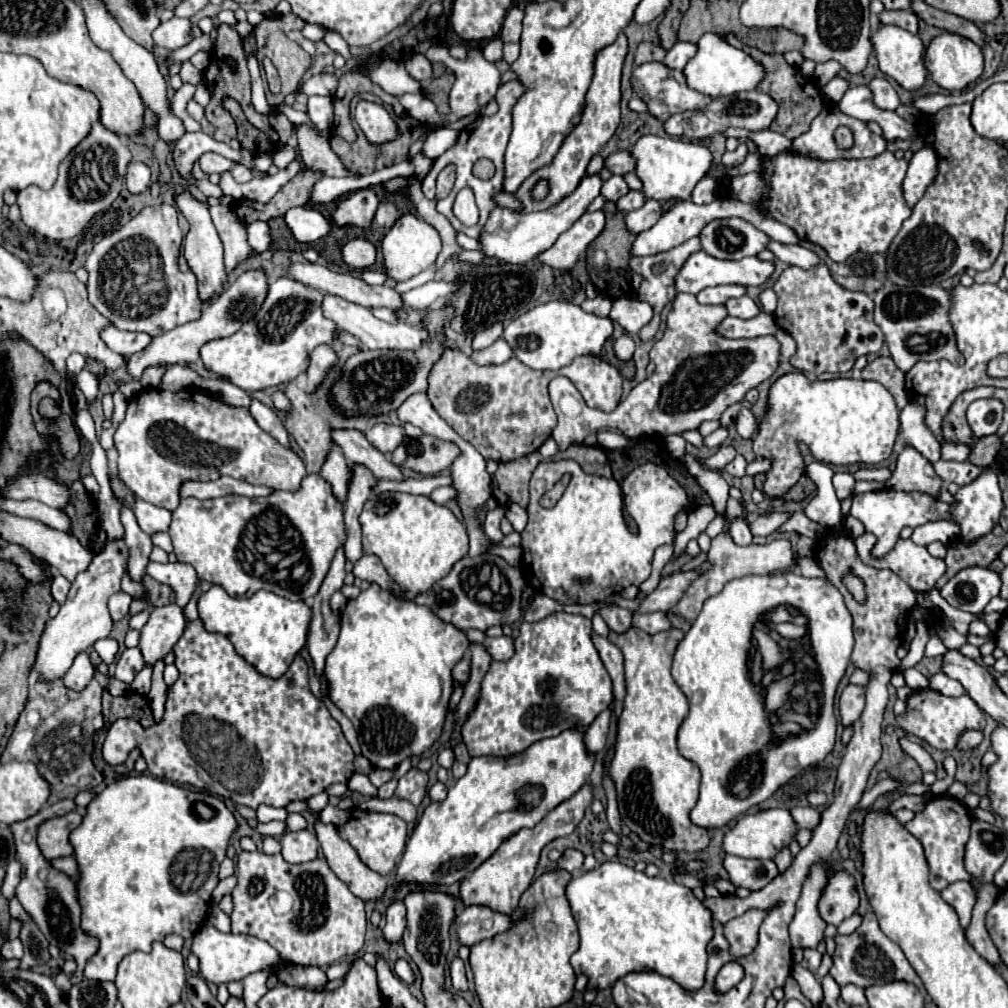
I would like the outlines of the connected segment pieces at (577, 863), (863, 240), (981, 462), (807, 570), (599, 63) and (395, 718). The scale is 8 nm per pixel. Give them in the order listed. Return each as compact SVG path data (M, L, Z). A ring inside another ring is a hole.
M566 849L558 861L558 867L574 873L574 871L582 869L582 863L584 863L584 855L578 849Z
M884 151L874 159L838 159L816 161L798 153L780 153L774 159L764 159L764 179L770 189L770 197L762 203L764 211L780 223L794 229L794 233L814 245L820 245L832 261L846 261L850 255L862 253L886 253L888 245L900 231L902 223L912 215L902 195L902 181L908 163L896 159L892 151Z
M996 435L976 439L968 461L974 463L974 465L978 465L978 467L990 467L996 461L996 455L998 455L1000 447L1002 447L1002 441Z
M802 557L800 561L798 561L798 567L800 567L800 573L804 575L804 577L824 577L824 571L818 567L818 563L814 561L814 559L810 559L810 557Z
M620 33L618 39L604 47L598 55L596 55L596 63L594 63L594 79L592 79L592 85L586 93L586 109L584 109L584 115L582 115L582 121L576 125L576 129L572 129L572 133L566 137L566 141L562 143L558 155L554 157L552 165L548 167L542 167L538 169L530 179L524 181L524 185L518 189L518 193L514 197L518 197L522 203L524 203L524 211L530 213L530 211L544 211L556 203L560 203L566 195L570 195L578 183L582 181L584 173L586 173L586 167L590 163L590 159L608 143L608 139L614 135L618 123L620 123L620 77L622 77L622 65L624 65L624 59L626 59L626 53L628 53L628 41L626 41L626 35ZM538 181L548 181L548 195L540 201L536 201L530 191L534 189L534 185Z
M372 583L356 599L350 599L340 615L340 637L326 659L330 701L352 721L362 755L376 769L396 769L406 757L426 753L440 737L452 695L452 667L462 659L470 641L466 633L438 619L428 607L394 597Z

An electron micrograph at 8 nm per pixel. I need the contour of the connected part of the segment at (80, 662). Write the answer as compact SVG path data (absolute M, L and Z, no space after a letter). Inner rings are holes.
M82 651L82 653L78 653L78 657L72 663L72 667L64 675L62 683L72 691L82 691L92 681L92 677L94 677L94 667L90 663L88 651Z

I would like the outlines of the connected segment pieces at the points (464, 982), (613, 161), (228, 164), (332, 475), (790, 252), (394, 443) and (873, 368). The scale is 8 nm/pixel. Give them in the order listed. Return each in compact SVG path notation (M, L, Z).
M456 957L450 965L450 975L452 975L452 985L458 991L468 991L468 979L466 979L466 969L464 969L464 961L460 957Z
M618 151L604 161L604 167L608 167L614 175L626 175L628 171L634 171L634 159L628 151Z
M206 153L200 157L200 167L204 173L222 173L222 171L228 171L234 167L234 161L232 159L226 159L218 153Z
M336 445L320 471L322 479L326 479L332 485L334 497L344 505L346 503L346 487L350 485L350 465L342 455L342 449Z
M770 241L768 249L776 255L776 259L780 259L780 261L784 261L788 265L802 267L802 269L810 269L816 263L820 263L816 253L812 253L810 249L800 247L800 245L782 245L778 241Z
M376 423L364 435L382 453L392 453L402 443L402 439L404 439L402 427L388 425L388 423Z
M878 357L876 361L868 363L862 369L862 379L882 383L892 393L892 397L896 399L898 409L906 407L908 397L904 391L904 373L894 365L894 361L890 357Z

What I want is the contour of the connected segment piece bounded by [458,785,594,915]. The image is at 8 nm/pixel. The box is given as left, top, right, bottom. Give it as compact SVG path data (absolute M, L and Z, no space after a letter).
M584 785L572 799L560 803L554 811L550 811L536 827L532 829L520 829L516 835L506 839L500 849L486 861L482 863L474 873L470 873L462 885L460 885L460 901L470 907L470 905L484 905L490 907L492 911L498 911L502 915L510 915L518 907L520 895L530 887L534 881L534 871L540 859L540 851L554 839L558 837L568 837L576 825L582 821L584 811L590 807L594 795L592 787Z

